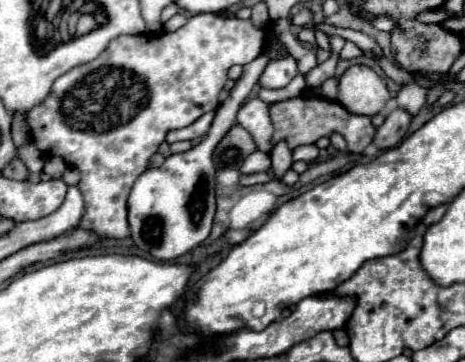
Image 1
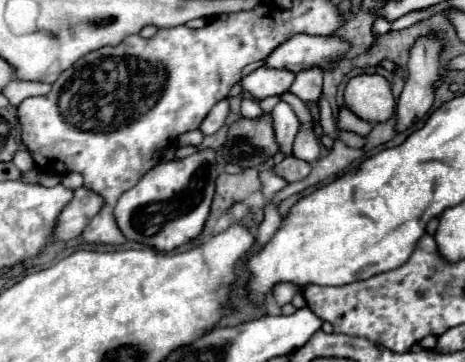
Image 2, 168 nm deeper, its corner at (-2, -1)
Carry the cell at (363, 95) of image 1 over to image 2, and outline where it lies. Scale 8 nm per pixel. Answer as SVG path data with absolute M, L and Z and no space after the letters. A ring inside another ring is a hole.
M356 75L344 89L344 103L352 113L370 123L382 123L394 113L394 97L382 75Z

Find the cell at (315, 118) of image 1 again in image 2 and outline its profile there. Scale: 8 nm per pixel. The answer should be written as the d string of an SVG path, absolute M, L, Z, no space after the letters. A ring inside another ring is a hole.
M342 131L340 139L348 145L348 147L354 147L354 149L362 149L366 145L366 137L358 135L358 133L352 133L352 131Z

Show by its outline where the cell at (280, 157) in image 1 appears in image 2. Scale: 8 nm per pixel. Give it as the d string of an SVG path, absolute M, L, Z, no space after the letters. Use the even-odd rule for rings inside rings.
M280 101L272 109L272 119L274 119L276 143L280 145L280 153L284 153L286 157L290 157L292 155L292 143L294 143L296 133L300 129L300 121L294 115L294 111L290 109L290 105L284 103L284 101Z

